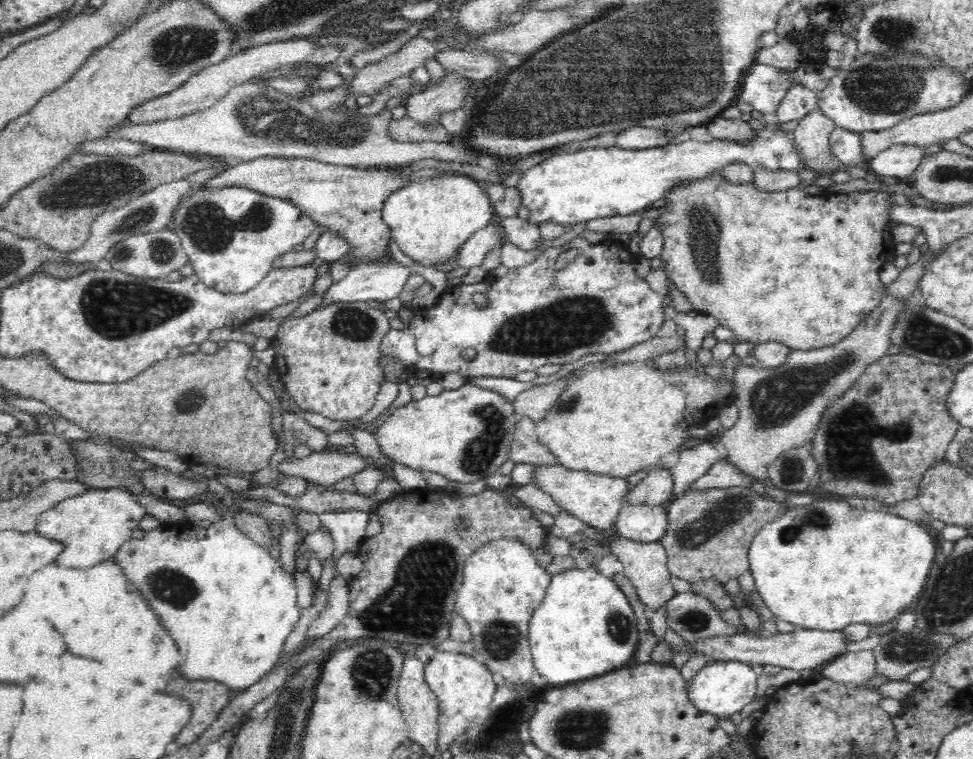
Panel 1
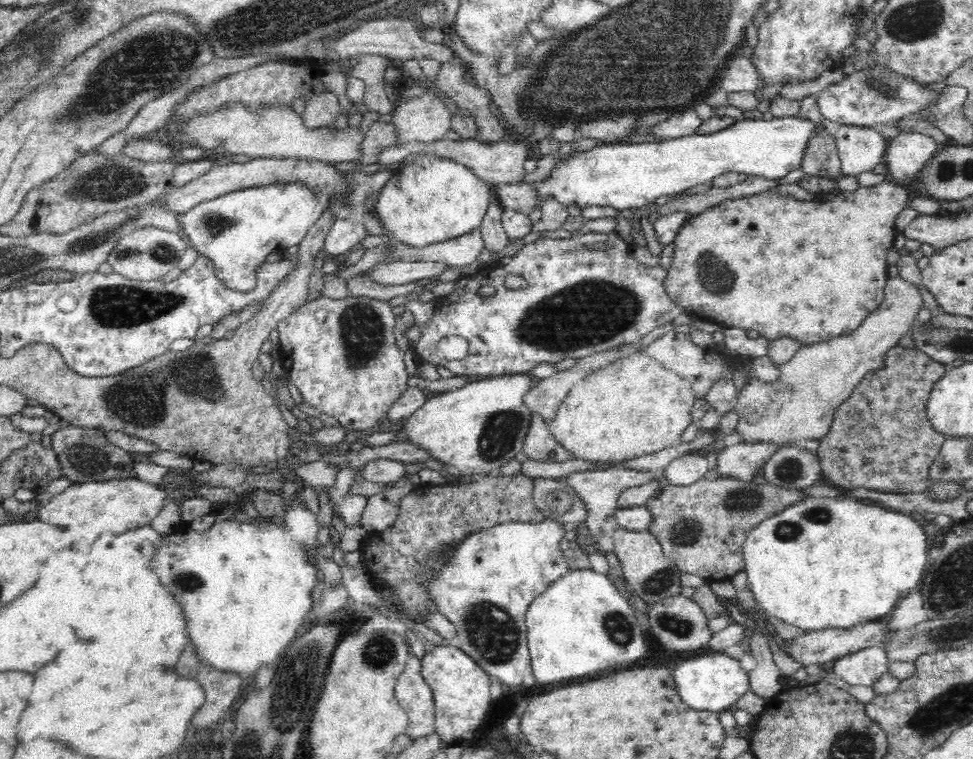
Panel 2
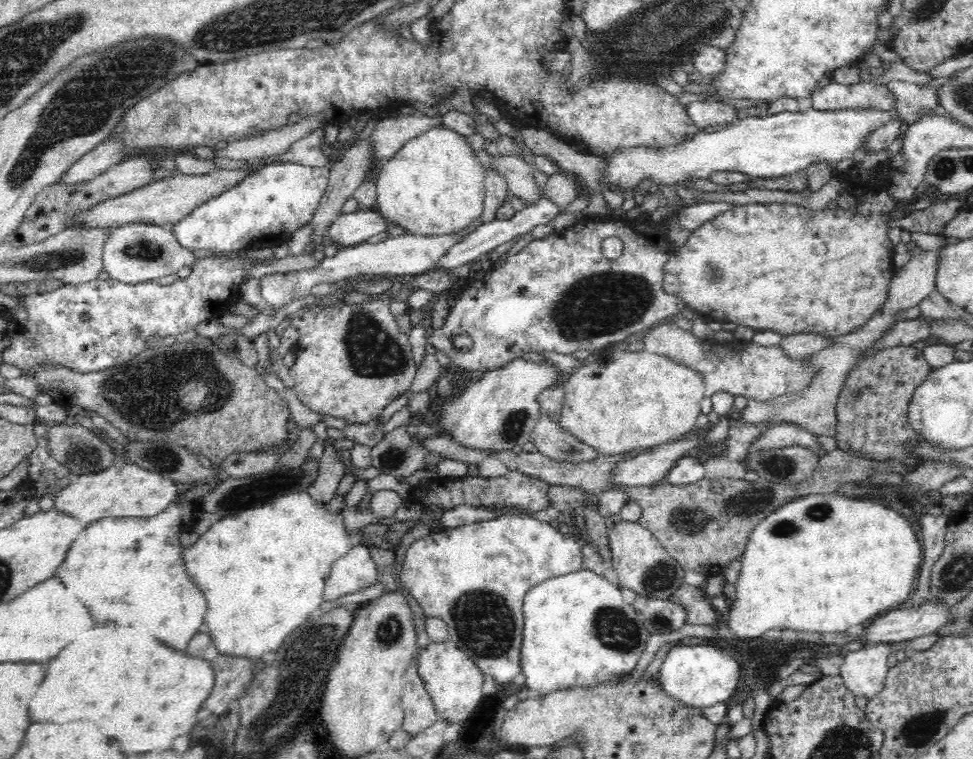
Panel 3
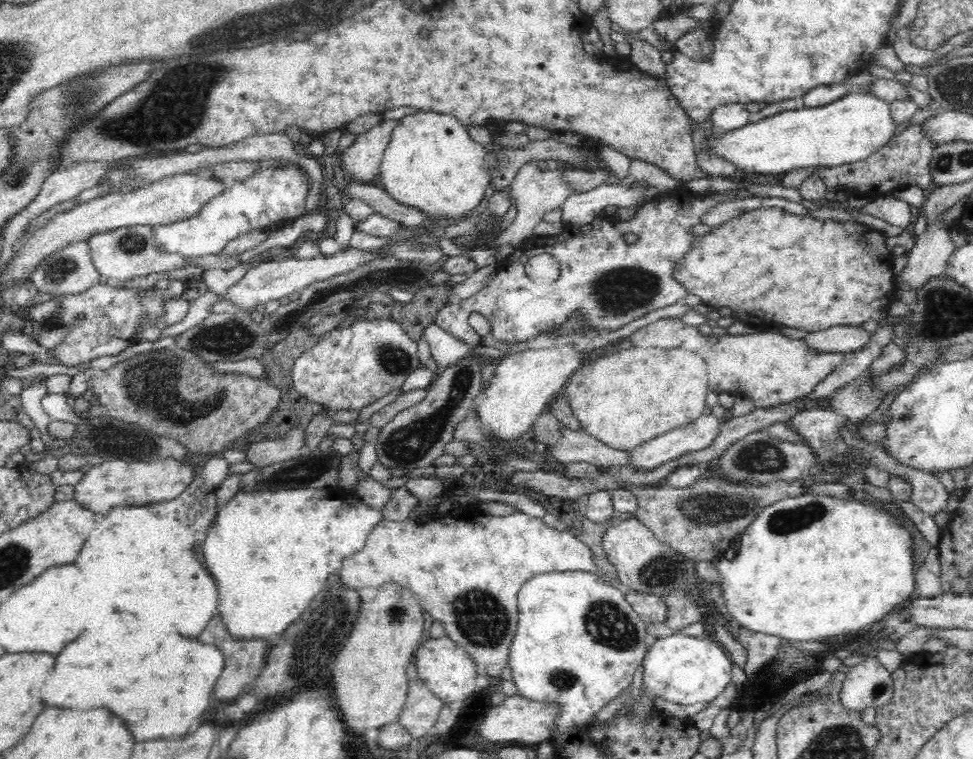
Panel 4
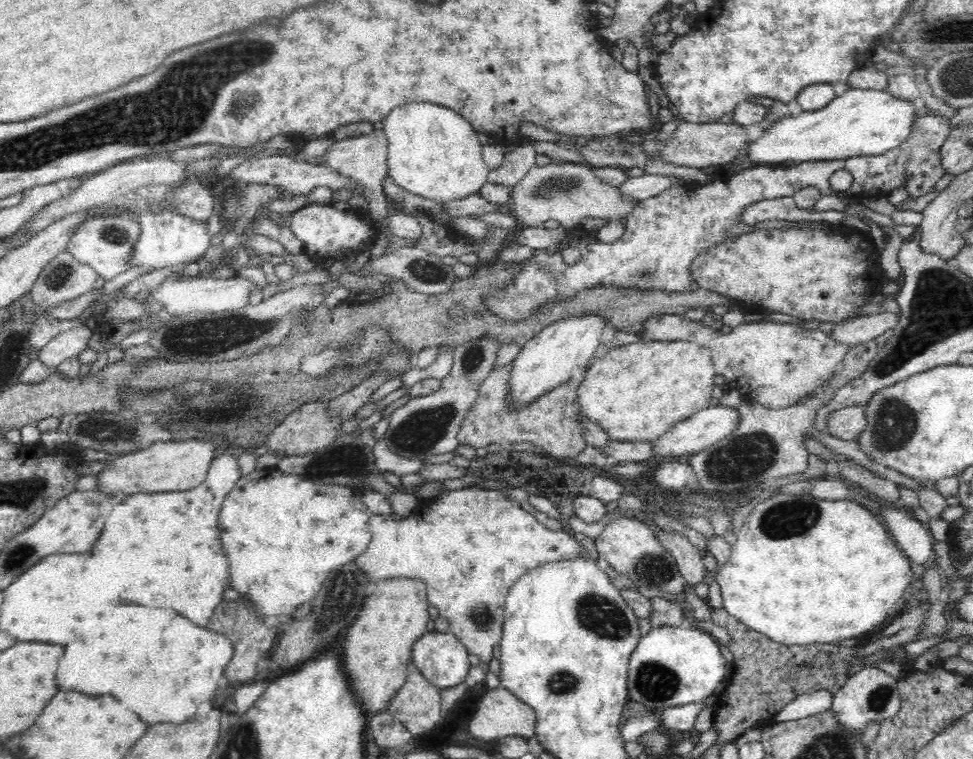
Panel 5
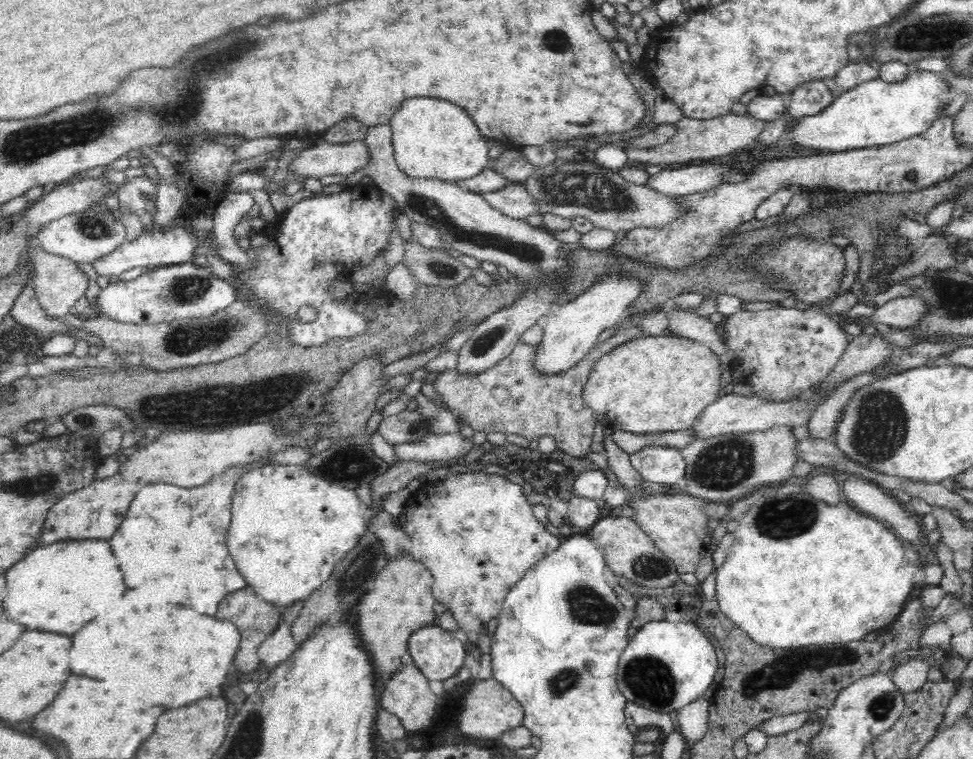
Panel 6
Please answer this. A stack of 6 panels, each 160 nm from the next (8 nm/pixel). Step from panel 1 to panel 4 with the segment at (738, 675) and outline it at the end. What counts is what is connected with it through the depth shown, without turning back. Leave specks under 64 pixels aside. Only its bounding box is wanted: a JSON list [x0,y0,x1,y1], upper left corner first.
[641,633,732,706]

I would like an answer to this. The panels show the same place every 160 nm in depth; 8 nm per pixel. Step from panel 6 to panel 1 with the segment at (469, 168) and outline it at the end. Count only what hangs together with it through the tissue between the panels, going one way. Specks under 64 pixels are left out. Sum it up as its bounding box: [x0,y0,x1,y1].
[381,172,493,266]

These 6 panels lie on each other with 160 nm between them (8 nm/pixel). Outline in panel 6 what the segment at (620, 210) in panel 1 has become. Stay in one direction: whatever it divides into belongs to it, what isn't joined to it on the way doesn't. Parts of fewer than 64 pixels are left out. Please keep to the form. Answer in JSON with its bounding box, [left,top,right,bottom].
[792,70,950,153]

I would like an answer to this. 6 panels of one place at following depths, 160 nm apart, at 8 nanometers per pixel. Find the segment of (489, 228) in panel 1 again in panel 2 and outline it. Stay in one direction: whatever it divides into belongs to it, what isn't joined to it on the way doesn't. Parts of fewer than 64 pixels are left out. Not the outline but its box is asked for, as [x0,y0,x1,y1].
[380,229,485,268]

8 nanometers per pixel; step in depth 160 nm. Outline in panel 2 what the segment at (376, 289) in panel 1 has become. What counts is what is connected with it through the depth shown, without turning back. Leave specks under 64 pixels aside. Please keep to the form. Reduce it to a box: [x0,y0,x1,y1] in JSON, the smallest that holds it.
[363,261,450,286]

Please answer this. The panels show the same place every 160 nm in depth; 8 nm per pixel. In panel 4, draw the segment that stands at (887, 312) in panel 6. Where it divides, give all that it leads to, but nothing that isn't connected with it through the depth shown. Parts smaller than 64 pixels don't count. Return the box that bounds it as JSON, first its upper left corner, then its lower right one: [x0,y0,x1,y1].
[804,326,874,353]

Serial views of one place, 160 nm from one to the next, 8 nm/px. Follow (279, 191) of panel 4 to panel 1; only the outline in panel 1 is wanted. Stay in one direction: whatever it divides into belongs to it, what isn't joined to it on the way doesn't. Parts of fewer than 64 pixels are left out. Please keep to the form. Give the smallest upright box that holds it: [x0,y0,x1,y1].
[170,186,316,294]

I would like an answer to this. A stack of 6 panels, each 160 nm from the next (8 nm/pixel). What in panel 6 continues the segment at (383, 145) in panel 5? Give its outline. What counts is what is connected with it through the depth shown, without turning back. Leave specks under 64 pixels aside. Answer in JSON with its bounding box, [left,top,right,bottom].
[286,139,368,179]

